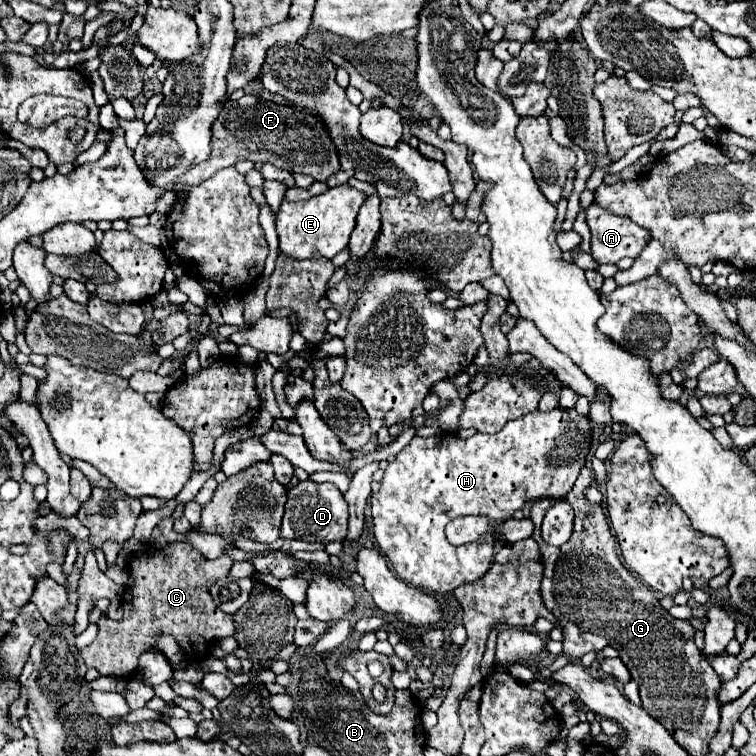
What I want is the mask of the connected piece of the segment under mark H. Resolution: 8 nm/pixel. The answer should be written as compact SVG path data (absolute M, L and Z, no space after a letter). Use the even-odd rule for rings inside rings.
M561 407L547 413L533 411L519 419L511 419L499 433L493 435L475 433L469 439L459 439L455 433L437 433L433 437L415 437L397 455L397 459L389 463L381 489L371 495L375 541L391 561L395 573L413 587L429 589L433 593L451 593L463 583L477 581L493 561L493 525L509 521L513 513L523 509L523 505L529 501L565 497L571 491L575 477L579 477L581 467L585 465L591 441L593 431L589 417L579 415L575 409ZM561 433L573 433L577 441L557 441ZM463 515L489 517L491 529L475 543L453 547L445 539L445 525Z

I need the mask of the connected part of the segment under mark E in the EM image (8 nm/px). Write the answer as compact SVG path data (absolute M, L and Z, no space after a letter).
M339 185L335 189L327 189L325 193L311 197L307 201L283 201L277 213L277 235L279 249L295 259L333 259L337 253L347 249L349 237L355 229L355 219L365 203L365 193L353 189L351 185Z

